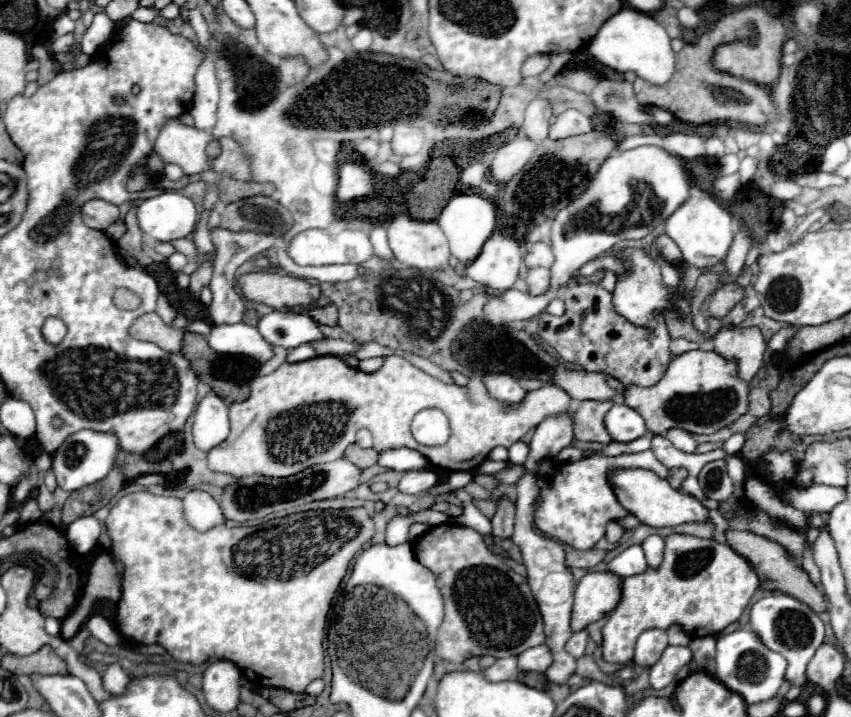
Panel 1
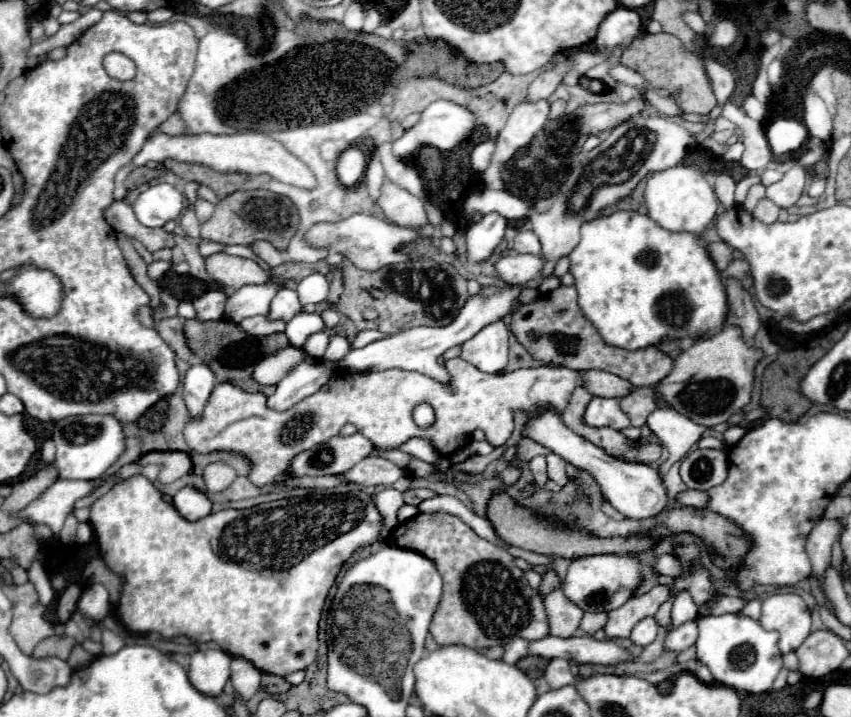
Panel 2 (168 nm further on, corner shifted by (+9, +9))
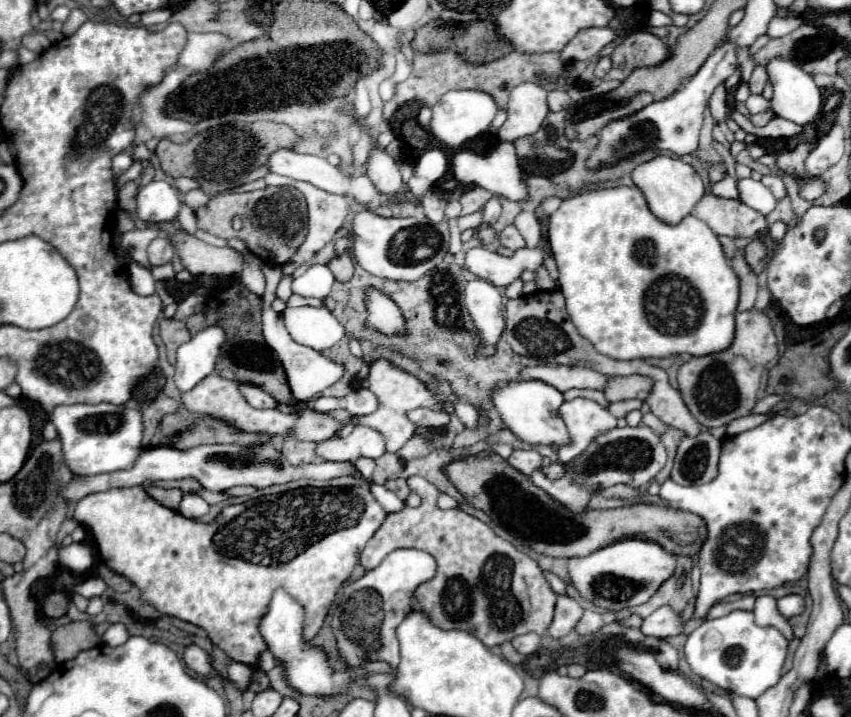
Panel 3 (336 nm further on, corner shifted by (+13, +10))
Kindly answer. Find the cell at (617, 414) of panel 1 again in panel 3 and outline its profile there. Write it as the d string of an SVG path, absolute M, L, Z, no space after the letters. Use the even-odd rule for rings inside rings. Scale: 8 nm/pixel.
M585 398L563 402L559 408L559 416L569 430L569 444L551 446L551 448L557 452L559 462L563 464L579 456L597 436L617 426L617 418L611 416L607 408Z

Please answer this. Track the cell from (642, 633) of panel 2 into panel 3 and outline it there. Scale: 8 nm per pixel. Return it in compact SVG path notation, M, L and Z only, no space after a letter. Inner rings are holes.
M661 606L657 608L651 616L643 620L641 632L645 636L657 636L657 638L667 638L667 636L677 636L683 632L683 620L681 614L675 612L671 606Z

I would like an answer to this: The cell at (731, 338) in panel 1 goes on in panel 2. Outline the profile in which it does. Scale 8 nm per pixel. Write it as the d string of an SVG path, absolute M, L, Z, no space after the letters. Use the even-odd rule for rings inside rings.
M727 279L727 303L729 311L725 317L725 325L739 327L745 343L751 343L761 327L761 321L751 295L735 279Z

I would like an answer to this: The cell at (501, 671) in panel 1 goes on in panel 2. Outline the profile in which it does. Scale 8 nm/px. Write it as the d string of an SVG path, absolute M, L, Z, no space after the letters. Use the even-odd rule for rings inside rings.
M515 637L515 639L511 639L503 649L503 657L501 657L501 661L505 661L505 663L517 663L521 657L527 657L527 645L529 645L529 641L527 639L519 639L519 637Z

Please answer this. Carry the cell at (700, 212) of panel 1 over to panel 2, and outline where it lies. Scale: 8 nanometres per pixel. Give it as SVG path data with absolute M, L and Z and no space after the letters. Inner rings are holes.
M677 165L677 167L665 169L661 173L647 177L645 207L647 207L647 215L663 229L673 231L673 233L687 231L699 237L715 221L717 211L719 211L719 199L701 169Z

